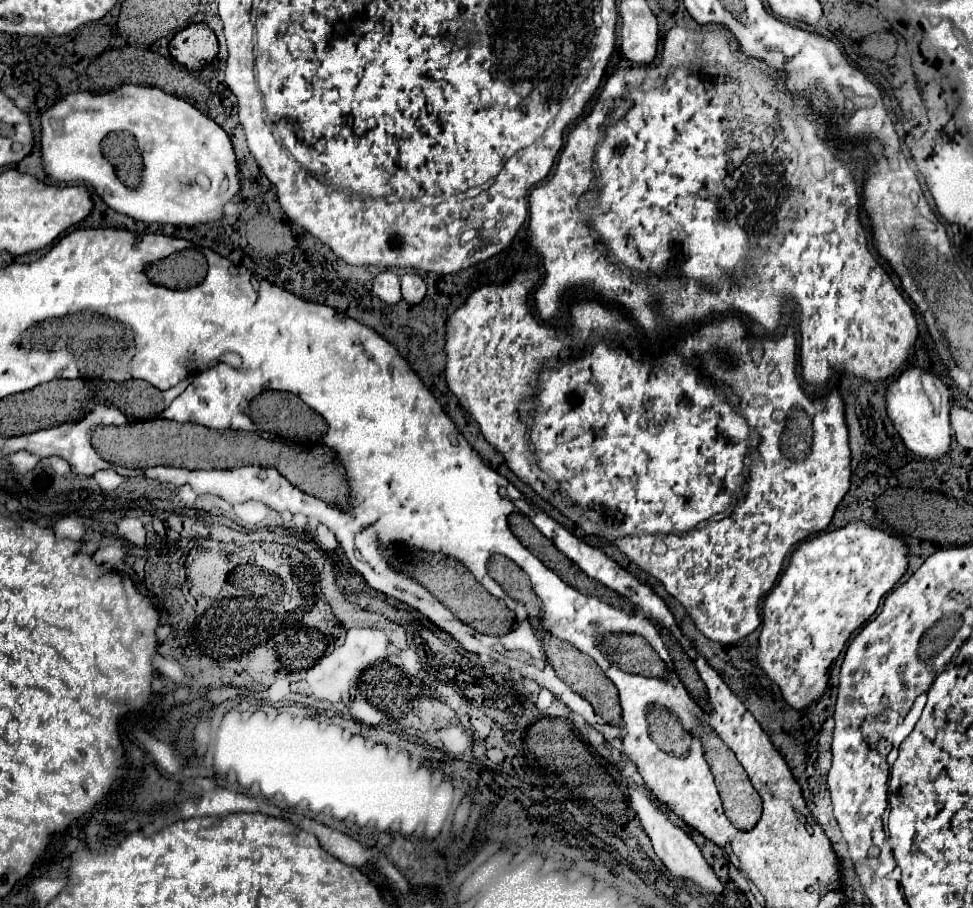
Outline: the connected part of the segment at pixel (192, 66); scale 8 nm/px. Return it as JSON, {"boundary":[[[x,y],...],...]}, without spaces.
{"boundary":[[[189,24],[169,42],[171,56],[189,70],[203,70],[217,56],[217,38],[207,24]]]}

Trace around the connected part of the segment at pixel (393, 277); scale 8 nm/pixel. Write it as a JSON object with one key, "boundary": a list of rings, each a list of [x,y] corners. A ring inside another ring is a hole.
{"boundary":[[[383,270],[373,280],[373,292],[385,304],[397,304],[401,300],[401,286],[399,276],[393,270]]]}

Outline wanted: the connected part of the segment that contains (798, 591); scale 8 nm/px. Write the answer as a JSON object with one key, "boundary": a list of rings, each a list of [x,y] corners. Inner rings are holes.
{"boundary":[[[861,520],[849,522],[847,526],[833,532],[821,532],[809,540],[803,540],[795,548],[789,558],[787,570],[763,600],[763,622],[755,654],[761,670],[779,686],[783,700],[793,710],[803,712],[813,702],[821,700],[829,682],[833,662],[843,652],[847,640],[875,614],[879,600],[889,590],[893,590],[893,586],[907,572],[907,554],[909,546],[901,542],[899,536]]]}

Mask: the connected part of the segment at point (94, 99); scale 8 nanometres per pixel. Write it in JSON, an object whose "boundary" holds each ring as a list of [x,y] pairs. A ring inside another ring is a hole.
{"boundary":[[[127,84],[105,94],[91,94],[91,92],[67,94],[63,100],[59,100],[53,108],[49,108],[41,116],[41,128],[43,128],[41,154],[47,176],[53,178],[55,182],[91,186],[105,200],[109,208],[127,214],[133,220],[161,222],[175,226],[195,226],[195,224],[215,222],[223,218],[223,204],[231,202],[241,190],[239,164],[227,132],[211,118],[207,118],[203,112],[199,112],[195,106],[191,106],[187,100],[167,94],[159,88]],[[115,130],[127,130],[135,134],[139,142],[139,150],[145,162],[141,188],[135,190],[127,188],[117,178],[113,164],[101,154],[101,140]]]}

